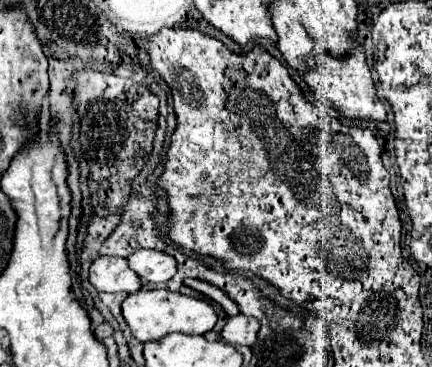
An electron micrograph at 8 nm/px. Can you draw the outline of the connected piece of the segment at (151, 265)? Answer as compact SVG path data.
M138 250L128 258L128 262L142 282L166 282L176 272L176 260L158 250Z

